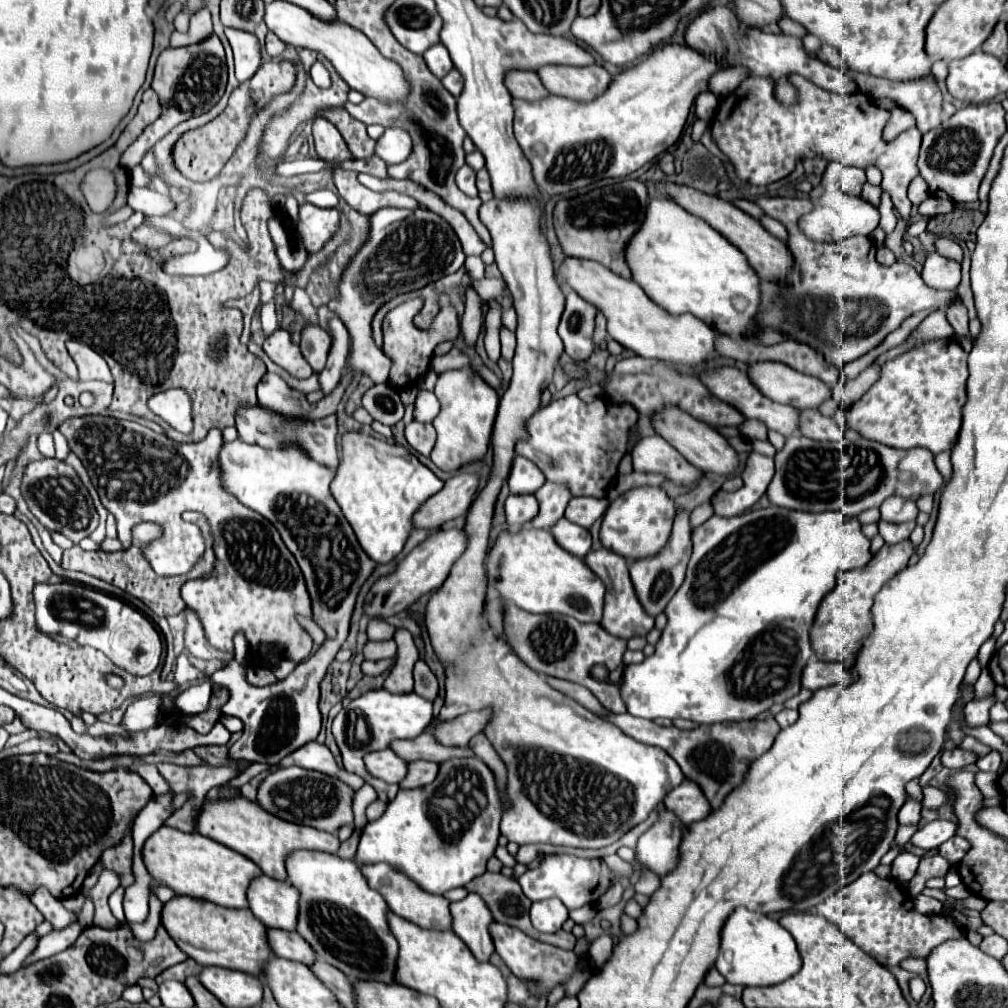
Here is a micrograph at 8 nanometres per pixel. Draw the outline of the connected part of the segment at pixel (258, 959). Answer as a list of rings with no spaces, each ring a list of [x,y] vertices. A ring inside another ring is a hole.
[[[176,895],[162,907],[162,925],[170,933],[174,943],[202,967],[218,965],[218,967],[226,967],[226,969],[240,969],[244,973],[260,977],[264,961],[274,955],[270,951],[270,945],[266,943],[266,927],[258,919],[254,919],[250,909],[226,909],[226,907],[220,907],[220,905],[204,901],[204,899]]]

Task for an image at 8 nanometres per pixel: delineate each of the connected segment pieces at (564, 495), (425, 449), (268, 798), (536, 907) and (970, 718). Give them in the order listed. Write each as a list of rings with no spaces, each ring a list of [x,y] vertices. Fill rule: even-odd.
[[[544,483],[534,497],[540,503],[540,513],[530,521],[530,527],[546,527],[550,529],[560,517],[564,517],[564,509],[568,505],[568,499],[572,499],[570,491],[566,487],[556,483]]]
[[[412,421],[406,427],[406,439],[418,453],[428,457],[432,447],[434,447],[434,443],[436,443],[436,431],[434,431],[434,427],[430,423],[424,425],[424,423],[414,423]]]
[[[302,767],[276,769],[258,785],[258,803],[276,817],[292,823],[310,825],[320,831],[336,833],[344,823],[352,823],[352,789],[342,781],[330,781],[330,775]]]
[[[560,899],[538,901],[538,903],[532,903],[530,919],[538,931],[556,933],[560,931],[562,923],[568,919],[568,909]]]
[[[988,697],[988,699],[980,699],[980,701],[970,701],[964,707],[964,715],[966,715],[968,727],[988,725],[988,711],[990,711],[990,707],[994,703],[996,703],[996,697]]]

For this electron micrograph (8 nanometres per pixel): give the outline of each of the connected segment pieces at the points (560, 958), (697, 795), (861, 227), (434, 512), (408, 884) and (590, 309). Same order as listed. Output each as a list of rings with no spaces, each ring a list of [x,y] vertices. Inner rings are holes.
[[[490,923],[490,937],[496,945],[496,953],[502,957],[502,961],[506,963],[506,967],[520,979],[526,981],[536,981],[536,985],[532,987],[532,991],[540,993],[544,989],[552,989],[558,983],[566,983],[566,995],[574,997],[578,993],[578,989],[584,987],[586,979],[590,977],[590,973],[578,973],[576,971],[576,963],[578,963],[578,955],[574,951],[562,951],[556,949],[548,943],[536,941],[532,937],[528,937],[526,933],[522,933],[516,927],[510,925],[502,925],[502,923]]]
[[[684,779],[678,787],[674,787],[666,799],[664,799],[664,805],[674,811],[682,823],[694,823],[694,821],[700,821],[704,819],[712,807],[706,799],[706,795],[702,793],[702,789],[698,787],[698,783],[690,781],[690,779]]]
[[[832,187],[820,203],[816,203],[816,207],[810,213],[804,215],[798,221],[800,231],[816,243],[836,243],[842,241],[846,237],[854,237],[854,235],[870,235],[880,221],[880,213],[874,205],[870,205],[866,199],[862,197],[854,197],[838,187]]]
[[[456,473],[444,487],[426,499],[412,517],[416,529],[436,529],[446,521],[466,515],[474,495],[478,493],[478,477],[470,473]]]
[[[370,863],[370,865],[360,865],[362,875],[366,877],[368,885],[372,889],[376,889],[384,901],[388,903],[390,911],[394,911],[396,915],[416,923],[422,929],[450,929],[452,927],[452,917],[450,917],[450,901],[442,895],[428,895],[428,891],[422,891],[412,879],[406,879],[406,875],[402,875],[402,871],[398,871],[396,867],[390,867],[388,863]]]
[[[574,291],[566,295],[566,309],[562,313],[562,321],[558,333],[564,341],[566,353],[574,361],[584,361],[595,350],[593,333],[598,309],[578,297]]]

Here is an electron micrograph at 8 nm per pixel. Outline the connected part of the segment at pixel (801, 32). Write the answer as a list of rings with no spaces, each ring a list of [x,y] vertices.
[[[788,17],[780,19],[778,25],[780,25],[782,33],[786,33],[786,35],[796,35],[796,37],[804,37],[804,35],[806,35],[806,29],[804,29],[800,23],[796,23],[796,21],[792,21],[792,19]]]

